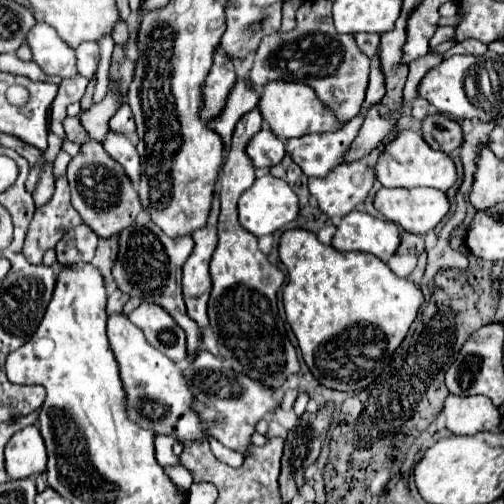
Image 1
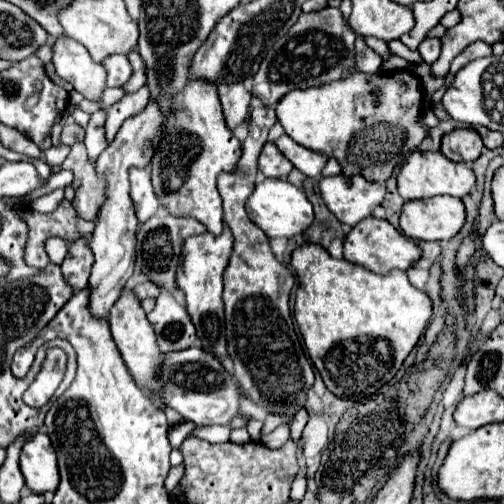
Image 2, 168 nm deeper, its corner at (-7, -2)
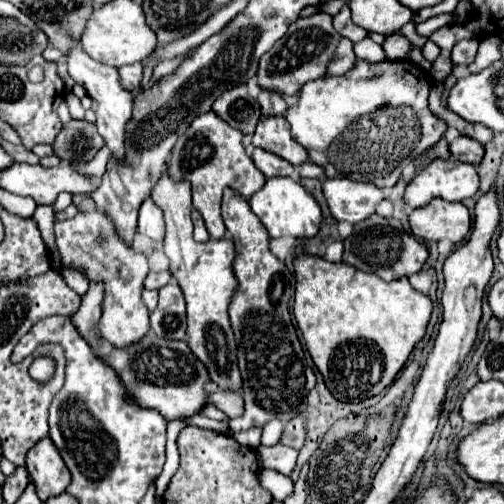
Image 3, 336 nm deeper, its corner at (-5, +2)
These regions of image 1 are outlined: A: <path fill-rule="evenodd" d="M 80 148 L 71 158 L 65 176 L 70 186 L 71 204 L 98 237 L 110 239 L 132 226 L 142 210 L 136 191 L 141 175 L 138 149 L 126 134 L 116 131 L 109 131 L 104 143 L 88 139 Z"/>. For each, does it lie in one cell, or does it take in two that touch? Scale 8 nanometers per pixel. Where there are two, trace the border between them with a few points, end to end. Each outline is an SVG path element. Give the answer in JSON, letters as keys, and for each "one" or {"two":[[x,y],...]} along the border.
{"A":{"two":[[103,143],[104,149],[122,167],[128,179],[135,186]]}}

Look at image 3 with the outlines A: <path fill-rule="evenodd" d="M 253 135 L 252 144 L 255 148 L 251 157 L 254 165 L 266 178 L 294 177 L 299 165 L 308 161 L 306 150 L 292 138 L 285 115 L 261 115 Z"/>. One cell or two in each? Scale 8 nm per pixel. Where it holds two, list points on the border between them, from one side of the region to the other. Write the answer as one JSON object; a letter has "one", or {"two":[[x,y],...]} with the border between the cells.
{"A":{"two":[[255,147],[261,147],[279,155],[296,169]]}}

